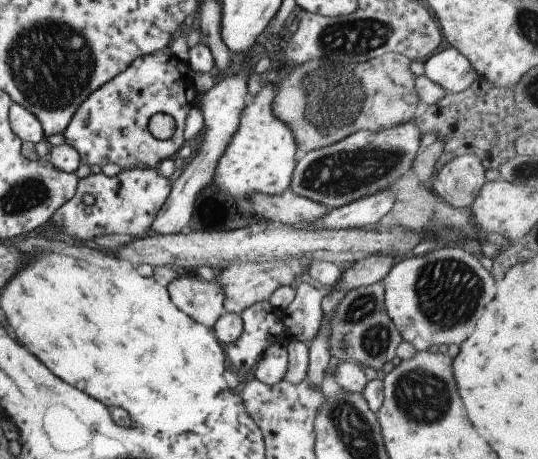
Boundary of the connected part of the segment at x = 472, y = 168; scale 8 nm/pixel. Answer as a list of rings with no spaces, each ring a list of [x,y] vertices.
[[[462,154],[438,171],[432,189],[445,203],[465,209],[476,200],[485,182],[486,169],[481,159],[475,155]]]

